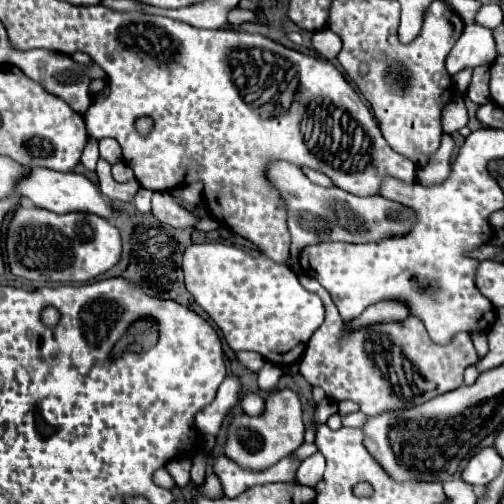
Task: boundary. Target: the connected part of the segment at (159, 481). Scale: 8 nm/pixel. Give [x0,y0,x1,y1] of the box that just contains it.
[154,469,176,489]

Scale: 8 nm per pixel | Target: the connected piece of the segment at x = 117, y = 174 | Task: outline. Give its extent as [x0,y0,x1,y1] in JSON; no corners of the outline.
[112,161,134,183]

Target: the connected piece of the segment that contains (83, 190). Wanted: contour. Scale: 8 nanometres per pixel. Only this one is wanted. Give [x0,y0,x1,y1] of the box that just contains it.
[16,167,116,219]

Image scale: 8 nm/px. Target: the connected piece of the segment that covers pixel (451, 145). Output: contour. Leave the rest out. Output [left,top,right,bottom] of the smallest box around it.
[418,135,456,187]

